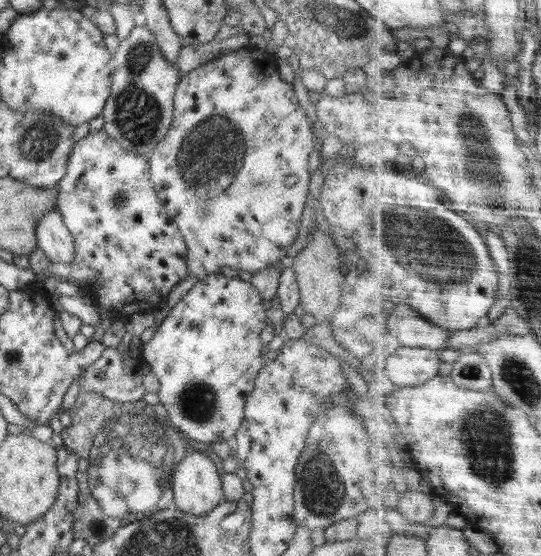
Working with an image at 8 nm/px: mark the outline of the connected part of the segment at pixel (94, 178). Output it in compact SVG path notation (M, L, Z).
M94 130L74 143L68 157L64 177L58 182L60 194L56 207L65 226L74 238L74 259L72 263L51 263L49 273L37 275L38 282L48 276L88 287L90 298L106 310L118 311L124 319L132 313L151 313L159 309L175 287L189 275L186 263L187 245L169 217L163 203L160 203L150 179L148 158L124 150L104 130Z

